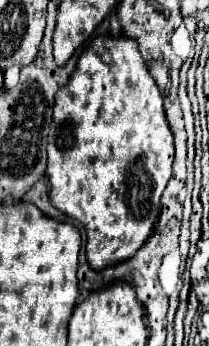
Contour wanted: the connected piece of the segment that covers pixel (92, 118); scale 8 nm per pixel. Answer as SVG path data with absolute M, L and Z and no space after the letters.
M100 35L82 51L70 81L56 93L48 133L50 201L86 229L86 255L92 269L130 259L150 237L160 213L160 197L172 177L174 143L164 115L162 93L150 75L134 37Z

